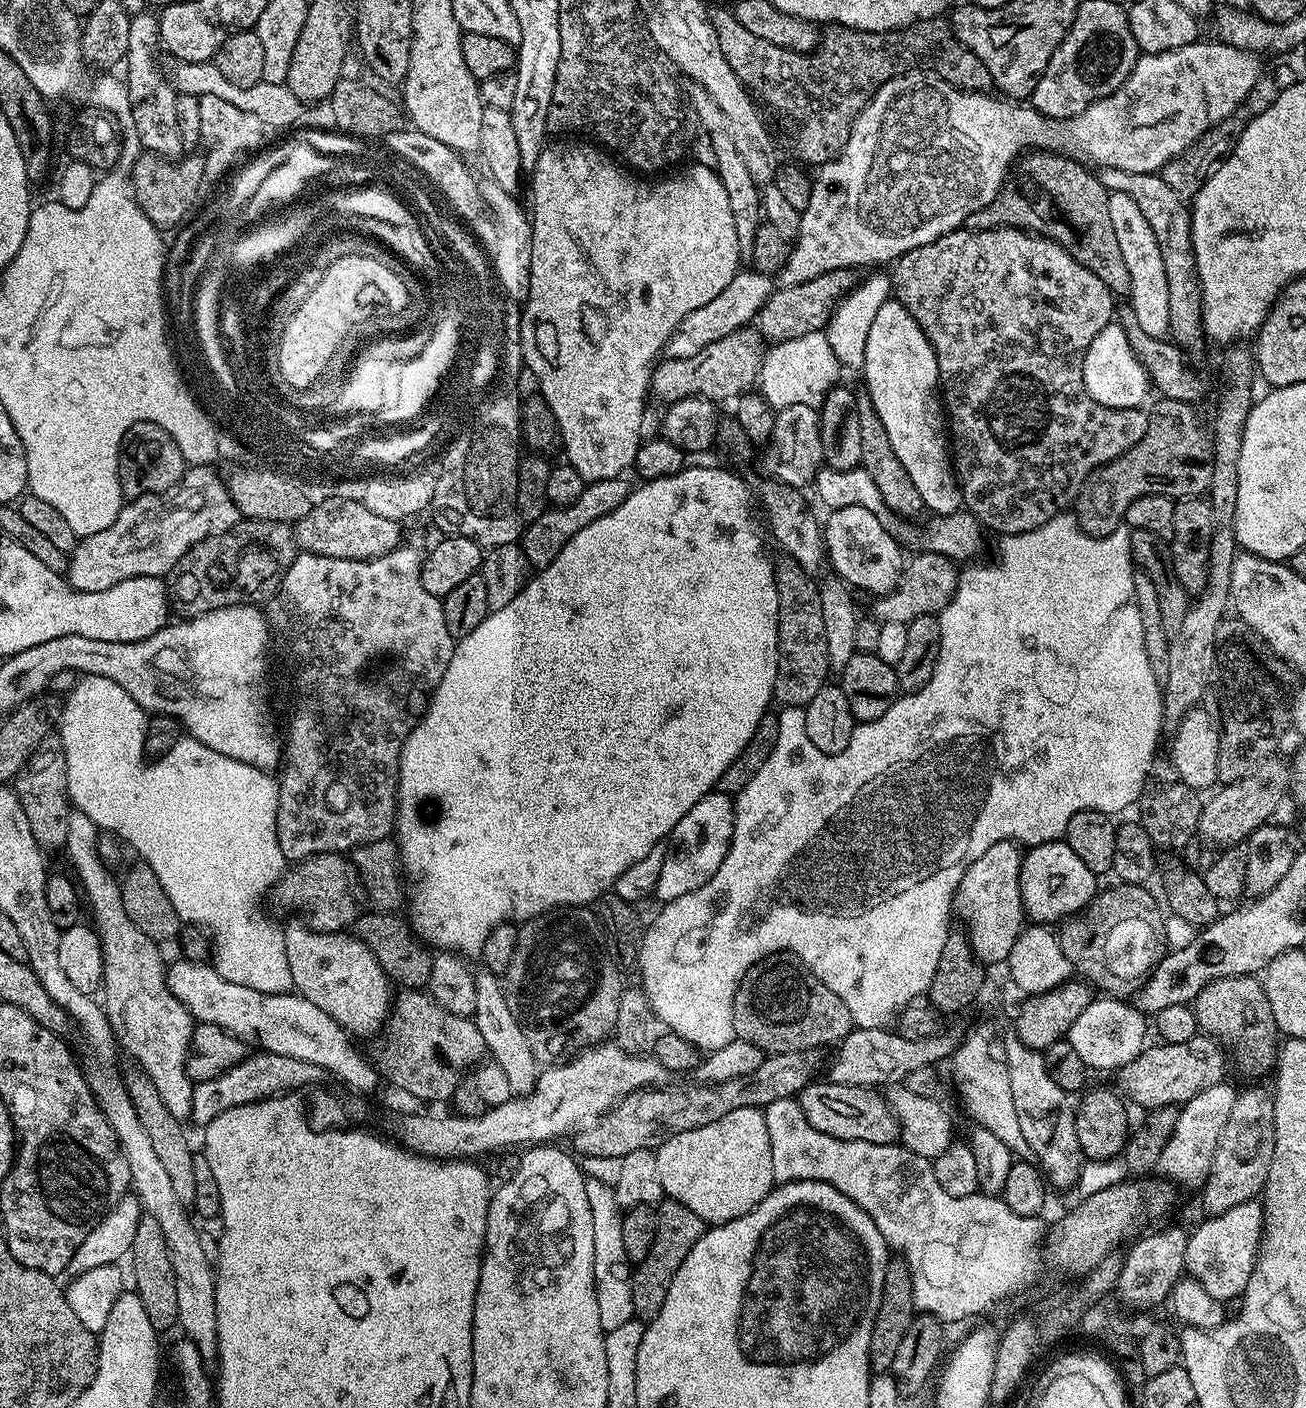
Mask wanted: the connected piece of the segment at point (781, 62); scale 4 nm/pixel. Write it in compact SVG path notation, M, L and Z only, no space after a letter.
M712 8L710 17L725 62L761 105L769 104L778 115L784 116L784 128L792 139L792 148L797 156L795 159L805 165L819 166L839 156L846 146L848 132L852 129L852 121L857 114L868 105L882 85L900 75L902 70L919 70L941 76L955 88L963 88L966 92L988 92L993 87L986 66L982 66L976 55L966 46L962 46L962 42L958 42L958 38L952 33L951 23L939 16L932 16L928 20L915 20L904 28L895 28L889 32L863 32L850 26L829 24L819 33L819 44L815 51L805 53L779 48L755 34L750 34L728 8Z

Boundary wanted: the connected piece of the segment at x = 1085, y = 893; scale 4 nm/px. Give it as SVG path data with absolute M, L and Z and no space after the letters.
M1063 839L1031 845L1023 853L1020 861L1020 893L1025 917L1037 925L1052 926L1065 918L1083 913L1098 895L1096 880L1098 880L1097 873L1092 872L1090 866L1086 866L1086 862L1082 862L1082 858L1078 858L1078 854L1074 854L1074 850L1070 850L1070 846Z

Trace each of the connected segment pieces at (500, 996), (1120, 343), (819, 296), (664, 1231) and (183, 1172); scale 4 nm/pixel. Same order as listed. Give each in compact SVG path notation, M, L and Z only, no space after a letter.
M480 970L476 972L476 989L478 1002L474 1019L484 1039L487 1055L495 1064L502 1066L502 1070L506 1070L510 1090L517 1097L531 1094L536 1089L538 1061L536 1055L530 1050L530 1042L526 1042L526 1034L522 1026L516 1021L510 1006L506 1006L503 983L498 979L497 973Z
M1119 323L1107 324L1090 342L1084 355L1084 385L1094 402L1102 402L1102 406L1111 408L1140 408L1150 393L1146 370L1142 362L1134 358L1134 352L1130 350Z
M853 269L828 271L809 282L785 285L769 295L760 308L756 319L756 330L768 342L777 343L800 338L805 334L823 331L836 301L854 288L858 278Z
M665 1198L655 1205L655 1210L658 1230L654 1230L654 1246L650 1246L650 1254L635 1265L632 1274L635 1319L645 1322L658 1318L658 1310L662 1310L666 1302L666 1294L670 1294L670 1282L674 1282L682 1262L686 1262L686 1254L694 1250L694 1242L706 1231L704 1220L698 1218L694 1210L682 1206L682 1202Z
M132 1066L128 1073L123 1073L122 1079L130 1094L130 1102L134 1102L138 1119L146 1128L146 1133L150 1134L151 1145L170 1177L175 1197L185 1206L194 1205L194 1149L188 1145L188 1136L184 1133L185 1125L178 1118L174 1118L170 1110L166 1110L154 1082L150 1082L150 1078L139 1067Z

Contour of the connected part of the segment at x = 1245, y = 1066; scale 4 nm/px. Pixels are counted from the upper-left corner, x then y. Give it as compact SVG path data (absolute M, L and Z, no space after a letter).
M1255 975L1222 977L1208 982L1196 996L1194 1011L1197 1025L1220 1041L1230 1053L1234 1068L1242 1075L1264 1076L1275 1069L1278 1063L1276 1023L1264 985Z

